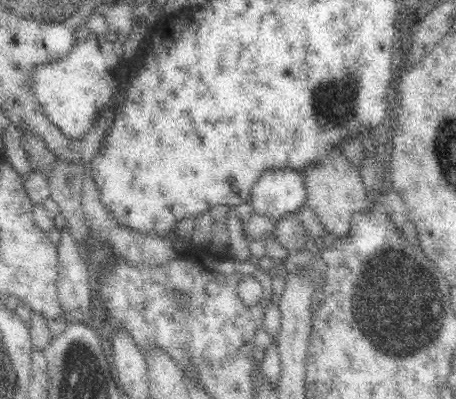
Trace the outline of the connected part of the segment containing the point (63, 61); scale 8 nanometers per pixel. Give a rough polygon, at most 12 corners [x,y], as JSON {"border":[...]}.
{"border":[[89,35],[29,74],[37,108],[80,139],[102,116],[122,57]]}

